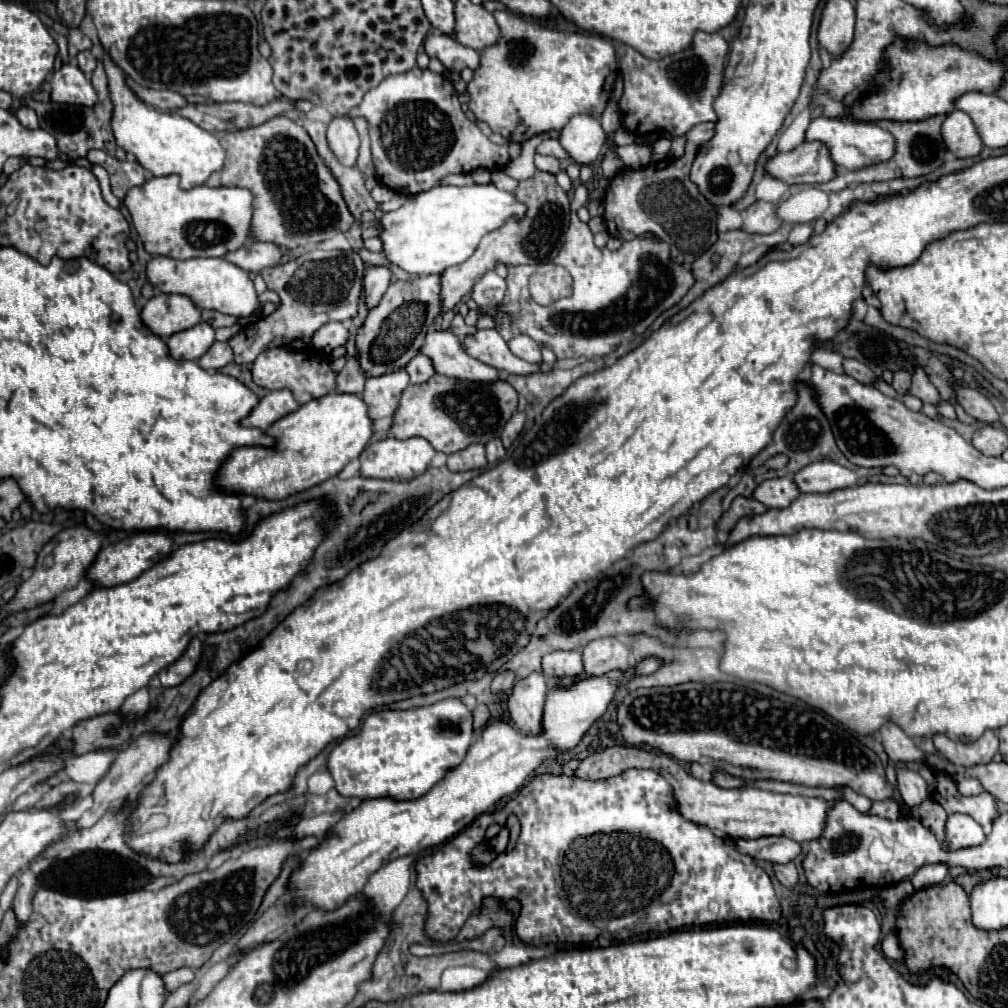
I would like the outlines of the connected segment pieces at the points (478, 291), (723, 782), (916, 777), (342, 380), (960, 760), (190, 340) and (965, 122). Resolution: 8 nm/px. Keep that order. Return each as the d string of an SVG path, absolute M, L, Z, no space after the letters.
M488 271L472 289L472 299L478 307L494 307L504 299L506 281L496 275L496 271Z
M714 773L714 783L720 785L720 787L744 787L744 779L738 779L738 777L732 777L732 775L726 775L726 773Z
M898 767L896 771L898 771L898 791L908 807L916 807L928 799L928 785L924 783L924 777L918 771L906 767Z
M348 359L344 369L336 373L336 391L338 393L352 393L362 395L366 379L360 375L360 365L356 359Z
M986 731L980 739L976 739L970 745L962 745L956 741L950 741L946 735L934 735L932 737L936 749L952 761L956 767L974 767L980 763L990 763L992 757L998 753L998 737L994 731Z
M198 323L186 331L174 333L168 339L168 349L174 359L200 359L214 341L214 329L208 323Z
M952 111L946 117L942 125L942 135L944 135L944 143L948 145L948 149L960 159L980 155L984 147L972 119L964 111Z

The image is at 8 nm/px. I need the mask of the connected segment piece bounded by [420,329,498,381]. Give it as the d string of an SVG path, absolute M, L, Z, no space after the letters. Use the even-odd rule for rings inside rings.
M430 331L426 335L424 347L420 349L432 365L434 371L446 377L456 377L464 381L496 381L498 371L480 363L464 351L462 341L452 331Z

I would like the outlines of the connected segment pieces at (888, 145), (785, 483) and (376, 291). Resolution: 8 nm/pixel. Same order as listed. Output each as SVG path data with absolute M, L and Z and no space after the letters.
M816 117L808 125L806 131L806 141L822 141L830 147L832 159L836 165L848 169L848 171L858 171L876 163L884 163L892 159L896 153L896 139L890 131L884 131L878 125L872 123L854 123L850 119L828 119L828 117Z
M782 477L782 479L768 479L760 483L752 499L764 503L766 507L788 507L798 495L800 491L796 489L794 481L788 477Z
M372 267L366 271L364 277L364 303L368 307L368 311L372 307L376 307L384 295L384 291L390 285L390 269L386 267Z

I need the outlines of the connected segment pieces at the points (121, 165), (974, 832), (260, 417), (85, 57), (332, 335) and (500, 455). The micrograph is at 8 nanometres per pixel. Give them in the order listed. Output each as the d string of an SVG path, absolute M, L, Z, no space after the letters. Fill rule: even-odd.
M92 149L88 159L90 159L90 163L98 163L108 171L112 193L118 199L124 199L124 195L130 187L142 185L144 179L146 179L142 165L136 163L136 161L118 161L116 157L112 157L112 155L108 155L106 151L100 151L100 149Z
M954 813L948 817L946 837L948 837L952 849L960 849L960 847L974 847L974 845L984 843L986 833L984 833L982 825L976 823L970 815Z
M280 389L280 391L272 391L268 395L264 395L258 405L240 421L244 427L256 427L256 429L268 429L274 421L278 421L280 417L292 413L298 409L298 403L294 401L292 393L288 389Z
M82 51L82 53L78 53L76 63L78 63L78 67L80 67L86 75L90 75L90 73L96 69L96 57L94 57L90 51Z
M326 323L322 325L310 339L310 345L322 353L330 353L338 345L344 345L348 339L348 329L342 323Z
M492 439L486 443L486 457L488 457L490 465L494 465L506 457L506 449L504 449L500 439Z

